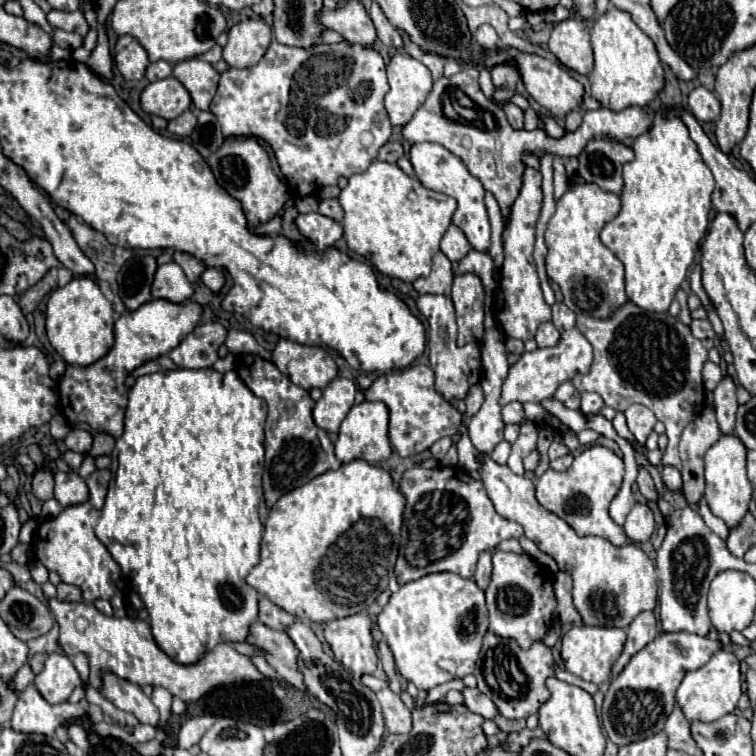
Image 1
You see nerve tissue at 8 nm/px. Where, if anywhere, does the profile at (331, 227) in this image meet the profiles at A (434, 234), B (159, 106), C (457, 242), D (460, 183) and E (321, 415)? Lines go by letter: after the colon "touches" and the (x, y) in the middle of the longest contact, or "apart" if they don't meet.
A: touches (342, 229)
B: apart
C: apart
D: apart
E: apart

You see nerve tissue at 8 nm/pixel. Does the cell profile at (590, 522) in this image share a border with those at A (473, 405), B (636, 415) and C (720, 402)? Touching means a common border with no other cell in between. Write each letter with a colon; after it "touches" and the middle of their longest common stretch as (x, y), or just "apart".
A: apart
B: apart
C: apart

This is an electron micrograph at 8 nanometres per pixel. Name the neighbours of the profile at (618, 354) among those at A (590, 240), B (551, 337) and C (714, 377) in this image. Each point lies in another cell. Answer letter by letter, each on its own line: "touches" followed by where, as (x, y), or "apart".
A: touches (606, 317)
B: apart
C: touches (702, 377)

